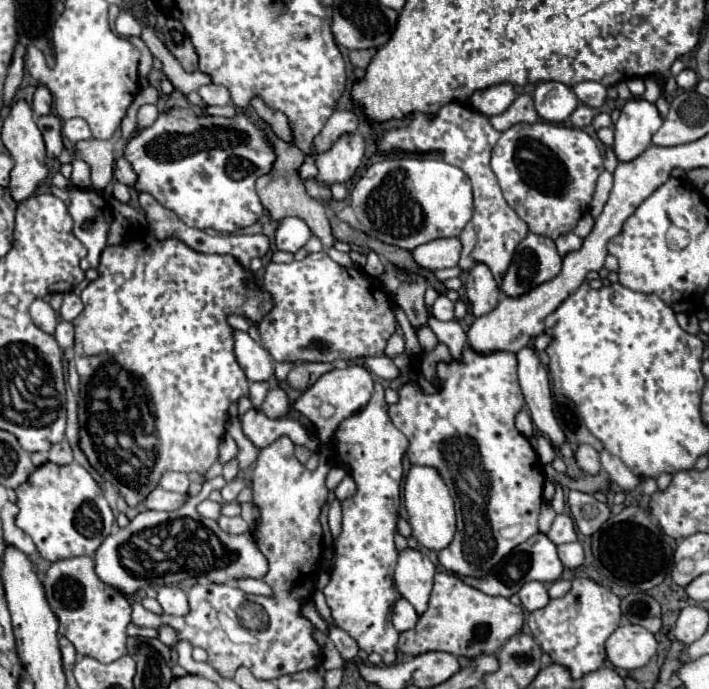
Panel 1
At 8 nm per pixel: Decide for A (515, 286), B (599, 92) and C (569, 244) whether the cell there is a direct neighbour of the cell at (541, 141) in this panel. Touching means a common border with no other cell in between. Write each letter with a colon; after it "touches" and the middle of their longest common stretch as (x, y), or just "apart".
A: touches (542, 235)
B: apart
C: touches (563, 234)

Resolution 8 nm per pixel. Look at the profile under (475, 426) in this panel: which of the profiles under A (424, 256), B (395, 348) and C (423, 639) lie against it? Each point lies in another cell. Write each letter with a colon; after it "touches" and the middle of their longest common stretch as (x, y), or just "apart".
A: apart
B: apart
C: touches (452, 572)

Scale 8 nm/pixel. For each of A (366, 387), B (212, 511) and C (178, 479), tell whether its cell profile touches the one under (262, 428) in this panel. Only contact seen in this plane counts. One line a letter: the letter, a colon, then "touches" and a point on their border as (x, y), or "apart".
A: touches (317, 437)
B: apart
C: apart

